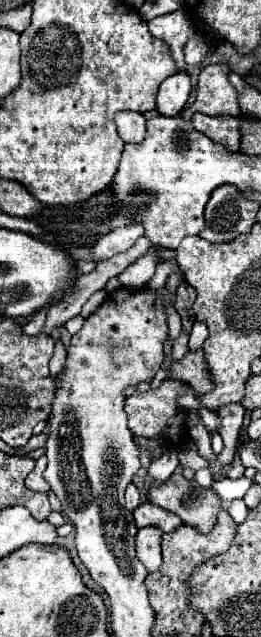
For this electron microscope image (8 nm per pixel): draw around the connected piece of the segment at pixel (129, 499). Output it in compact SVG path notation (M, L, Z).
M130 484L130 486L126 488L126 508L134 512L138 506L140 506L140 494L138 494L138 488L136 488L134 484Z

